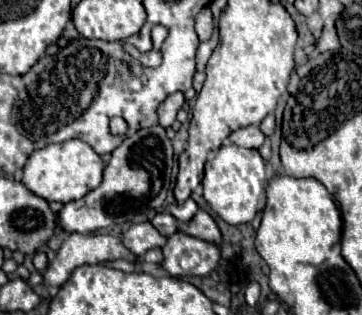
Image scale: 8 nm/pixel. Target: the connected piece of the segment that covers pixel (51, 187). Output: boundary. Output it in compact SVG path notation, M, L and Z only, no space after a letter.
M68 140L62 144L48 144L40 150L34 150L24 164L22 184L34 192L36 196L52 202L58 200L62 204L72 202L94 190L102 182L104 162L102 158L82 140Z

